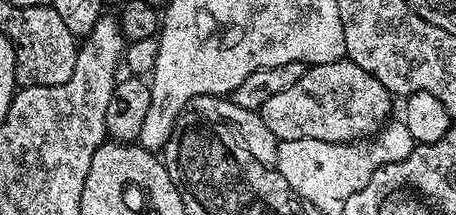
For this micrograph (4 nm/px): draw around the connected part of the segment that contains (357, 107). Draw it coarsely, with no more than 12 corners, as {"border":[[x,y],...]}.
{"border":[[343,58],[264,102],[283,140],[382,131],[392,93]]}

